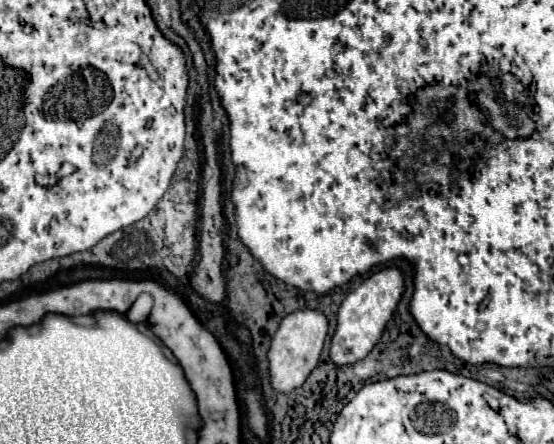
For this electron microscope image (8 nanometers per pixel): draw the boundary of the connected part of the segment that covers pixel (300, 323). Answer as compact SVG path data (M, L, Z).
M305 308L305 310L291 312L281 320L271 340L271 350L269 350L271 386L277 392L289 392L293 388L299 388L307 380L311 370L319 364L327 332L329 332L329 320L321 310Z

